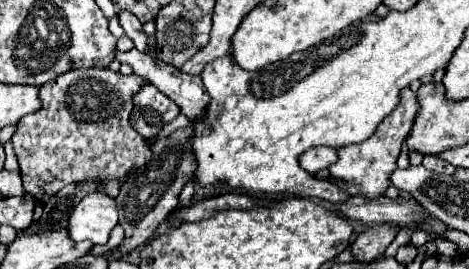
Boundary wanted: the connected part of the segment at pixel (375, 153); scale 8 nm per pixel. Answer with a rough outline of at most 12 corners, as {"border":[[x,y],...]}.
{"border":[[418,101],[400,105],[360,143],[338,149],[330,177],[350,197],[390,187]]}

